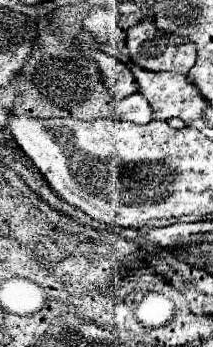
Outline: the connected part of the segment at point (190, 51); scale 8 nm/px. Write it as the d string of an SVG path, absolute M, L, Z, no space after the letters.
M142 20L132 26L128 30L126 46L132 62L152 72L188 74L196 62L194 42L160 32L154 20Z

